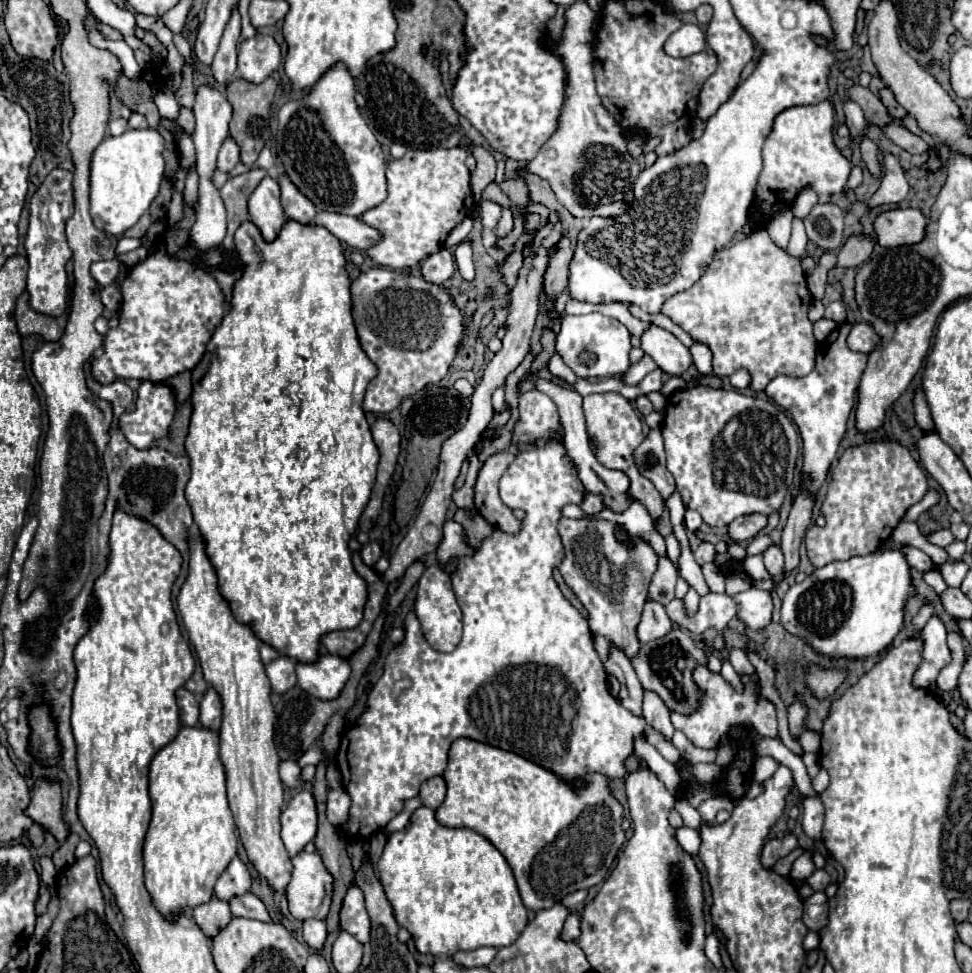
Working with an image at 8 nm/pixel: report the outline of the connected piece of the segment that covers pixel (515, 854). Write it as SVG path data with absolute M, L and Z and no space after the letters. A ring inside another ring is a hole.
M457 738L451 744L449 764L443 778L447 782L447 796L435 810L437 820L445 826L471 828L483 834L505 856L515 874L517 888L527 910L539 912L553 908L567 894L603 882L617 858L619 848L627 840L621 828L623 806L613 796L609 780L601 772L589 772L581 778L581 784L575 784L515 752L507 752L471 738Z

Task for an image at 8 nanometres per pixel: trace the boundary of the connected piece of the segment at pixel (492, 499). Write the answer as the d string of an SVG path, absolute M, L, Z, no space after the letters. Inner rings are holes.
M497 452L489 456L475 484L475 508L493 528L507 534L519 534L519 528L523 528L521 520L513 516L513 510L507 508L499 496L499 478L513 460L515 452Z

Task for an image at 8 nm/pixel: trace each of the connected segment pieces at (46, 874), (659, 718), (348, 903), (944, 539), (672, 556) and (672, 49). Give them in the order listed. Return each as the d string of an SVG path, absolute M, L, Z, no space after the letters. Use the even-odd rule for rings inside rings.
M41 858L41 880L45 884L55 884L55 878L57 878L57 870L51 858Z
M645 690L645 696L643 696L643 716L647 718L647 722L655 730L665 734L667 738L673 736L675 728L671 726L671 720L669 720L669 708L663 704L661 696L655 696L655 692L647 692Z
M351 886L343 898L341 904L341 930L353 934L359 942L369 942L369 930L371 930L371 920L365 910L365 898L359 886Z
M941 529L931 532L927 536L927 540L932 544L945 548L955 541L955 537L951 533L950 529Z
M671 534L671 536L667 536L665 538L665 542L667 542L667 556L669 556L669 560L679 568L679 556L681 556L681 548L679 548L679 542L677 542L677 538Z
M683 24L667 38L663 48L673 58L685 58L685 56L703 52L705 46L707 46L705 34L701 36L701 28L697 24Z

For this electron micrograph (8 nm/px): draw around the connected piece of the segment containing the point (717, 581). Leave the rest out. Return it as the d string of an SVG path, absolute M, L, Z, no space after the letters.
M706 563L703 565L703 576L707 586L713 592L724 592L725 590L725 574L715 563Z

